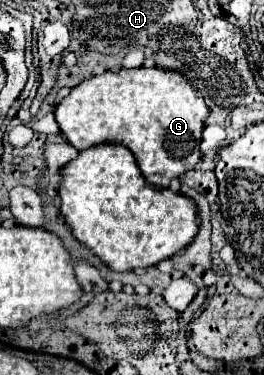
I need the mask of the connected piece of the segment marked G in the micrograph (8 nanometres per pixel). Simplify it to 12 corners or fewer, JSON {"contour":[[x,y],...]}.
{"contour":[[181,73],[95,75],[55,109],[77,151],[125,145],[163,189],[209,109]]}

